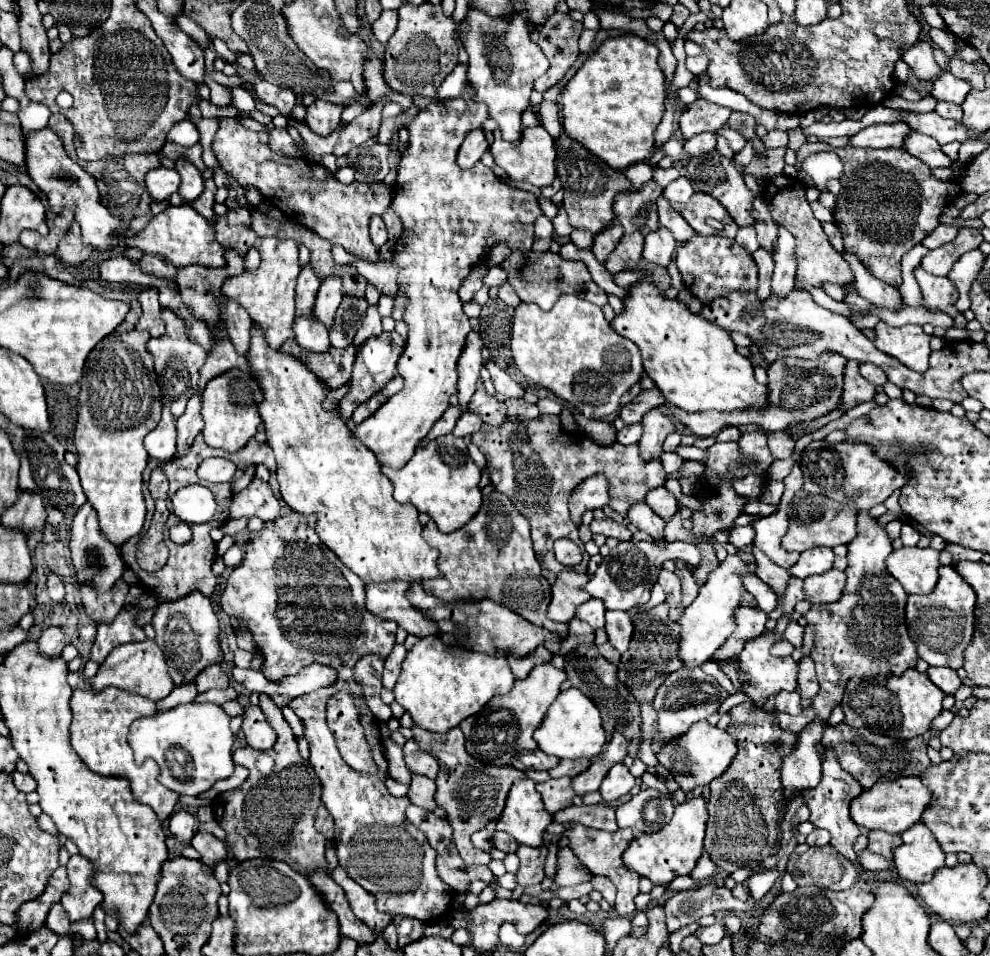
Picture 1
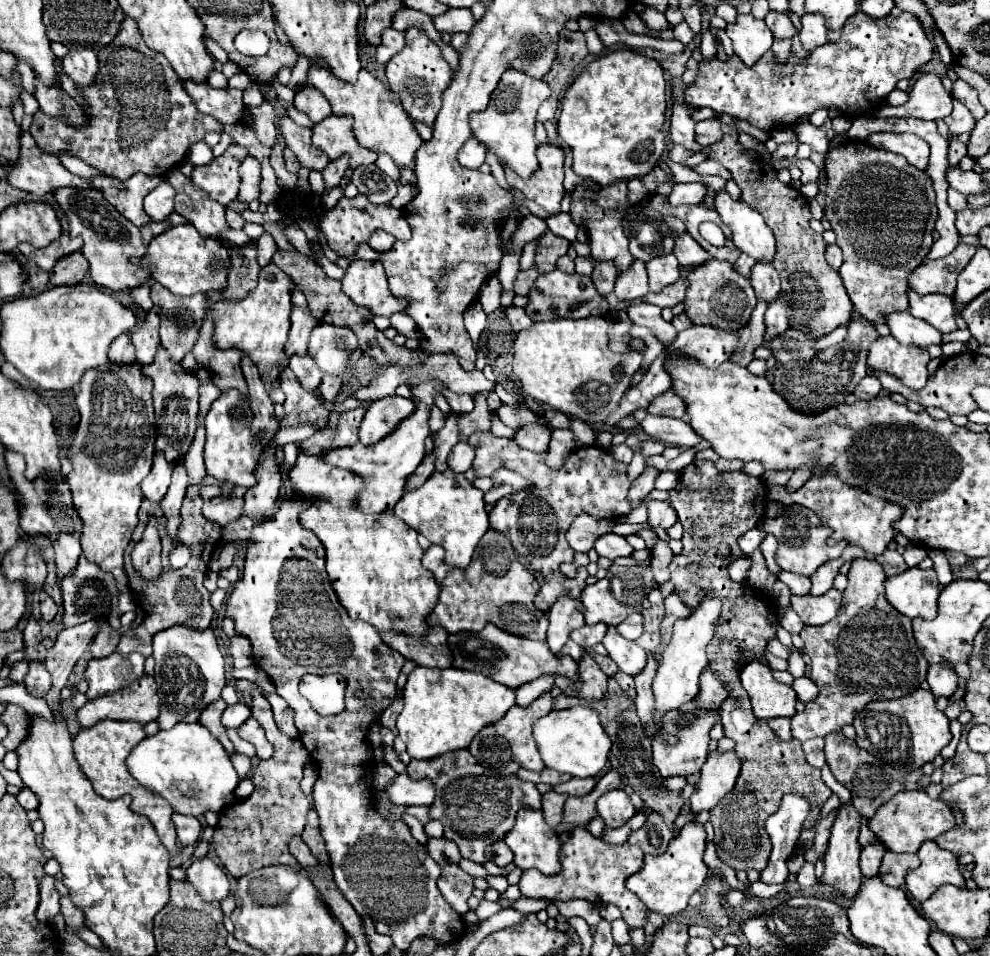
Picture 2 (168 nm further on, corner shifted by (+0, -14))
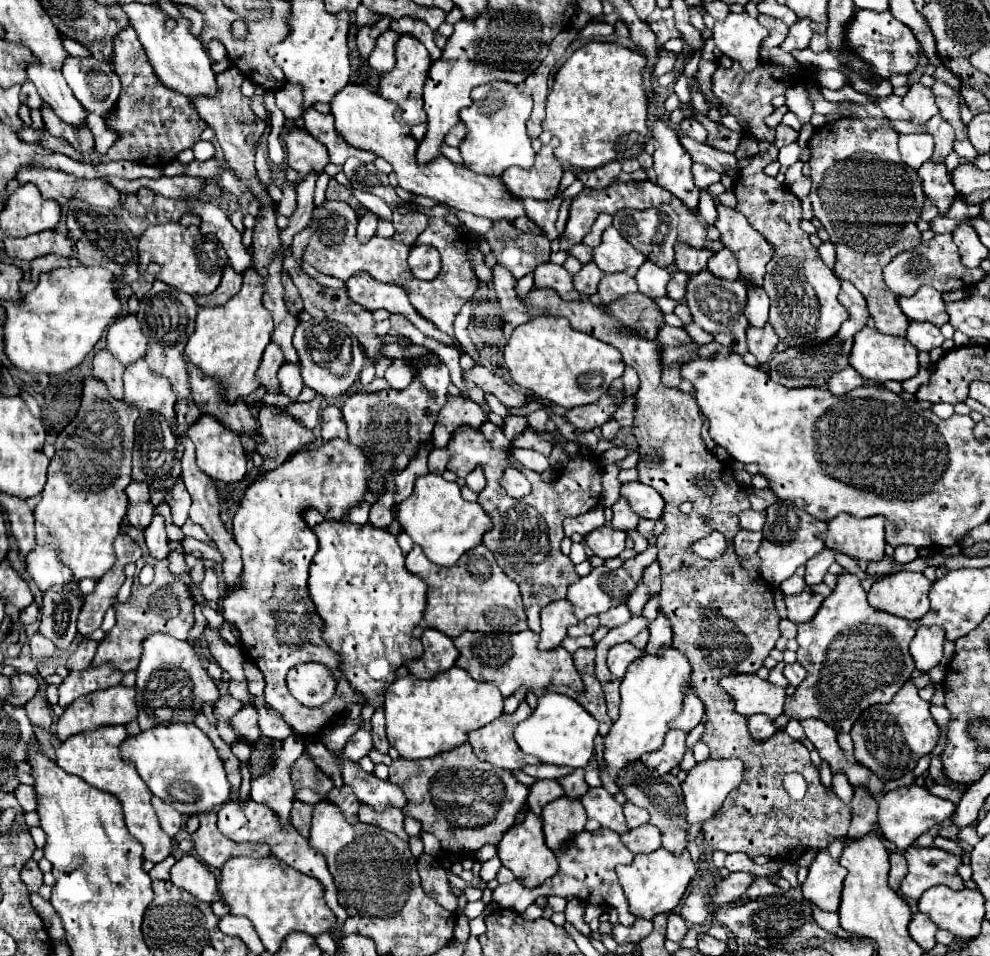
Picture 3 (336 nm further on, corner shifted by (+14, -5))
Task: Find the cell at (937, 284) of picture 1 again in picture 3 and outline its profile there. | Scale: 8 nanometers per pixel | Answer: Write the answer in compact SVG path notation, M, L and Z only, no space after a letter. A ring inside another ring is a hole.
M921 286L913 296L899 298L899 306L905 312L905 316L911 320L919 320L919 322L925 320L939 328L947 322L943 296L931 286Z

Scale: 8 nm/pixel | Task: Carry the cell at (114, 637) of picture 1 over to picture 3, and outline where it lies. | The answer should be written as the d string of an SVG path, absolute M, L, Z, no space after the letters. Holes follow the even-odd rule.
M103 664L99 668L89 666L81 672L69 672L69 676L59 686L59 706L65 708L69 702L77 700L79 696L105 690L111 686L117 686L123 678L123 672L113 668L111 664Z

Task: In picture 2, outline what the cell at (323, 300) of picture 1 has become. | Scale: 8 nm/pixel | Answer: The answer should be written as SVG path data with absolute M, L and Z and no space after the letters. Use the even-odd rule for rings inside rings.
M321 323L311 333L307 351L317 361L319 369L323 373L349 381L351 371L345 367L345 361L355 347L357 347L357 343L347 329Z

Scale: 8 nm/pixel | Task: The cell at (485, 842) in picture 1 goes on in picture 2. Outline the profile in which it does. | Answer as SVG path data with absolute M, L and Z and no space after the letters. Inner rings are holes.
M495 841L495 843L491 843L491 847L485 849L485 857L487 857L487 861L493 861L493 863L499 865L499 867L505 867L507 863L513 861L513 853L511 853L511 849L505 845L505 841Z

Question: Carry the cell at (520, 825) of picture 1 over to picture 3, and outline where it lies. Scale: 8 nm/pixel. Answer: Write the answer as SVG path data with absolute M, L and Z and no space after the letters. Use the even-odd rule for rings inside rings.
M527 812L525 820L521 824L515 824L505 832L503 840L497 844L497 850L499 850L499 858L501 858L503 866L509 868L525 888L535 888L535 886L543 884L547 878L555 876L559 870L557 856L553 854L553 850L549 850L549 846L545 846L541 818L533 816L531 812Z

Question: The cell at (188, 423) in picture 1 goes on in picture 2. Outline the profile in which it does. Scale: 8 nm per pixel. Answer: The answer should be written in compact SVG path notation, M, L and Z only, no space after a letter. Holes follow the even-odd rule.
M179 459L175 465L173 465L173 481L169 485L169 491L167 495L163 497L161 501L161 507L163 507L163 515L167 517L167 533L175 535L179 523L181 523L181 517L179 517L179 509L181 509L181 501L185 497L185 489L187 489L187 467L185 467L185 461Z

